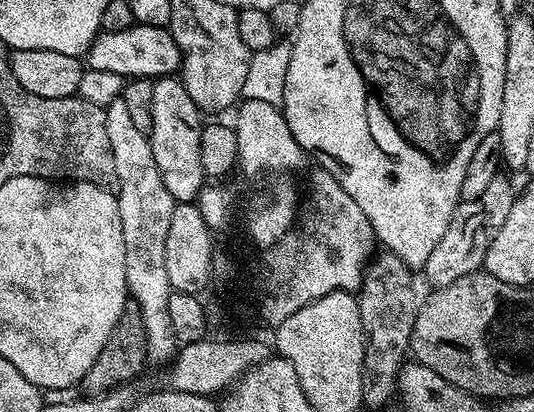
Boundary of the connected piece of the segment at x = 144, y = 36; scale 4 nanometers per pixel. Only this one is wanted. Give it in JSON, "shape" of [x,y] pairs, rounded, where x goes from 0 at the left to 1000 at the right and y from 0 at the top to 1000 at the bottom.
{"shape":[[[255,53],[243,70],[219,75],[189,73],[169,109],[161,136],[163,160],[191,167],[191,177],[221,177],[234,197],[243,192],[305,192],[322,187],[339,170],[333,100],[326,100],[313,66],[266,61]]]}

